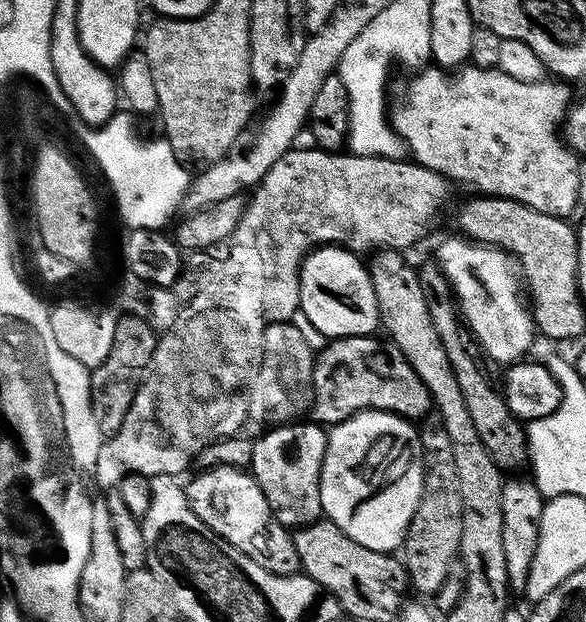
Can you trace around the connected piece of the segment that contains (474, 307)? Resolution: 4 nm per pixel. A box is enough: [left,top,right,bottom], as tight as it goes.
[436,237,536,364]

